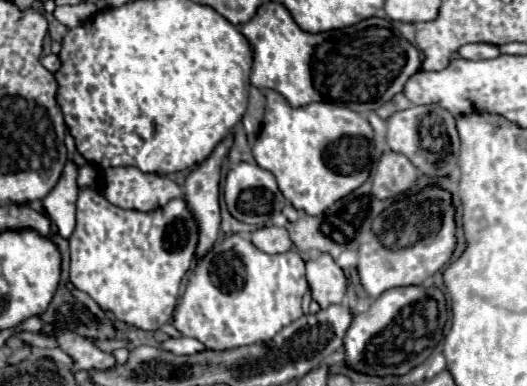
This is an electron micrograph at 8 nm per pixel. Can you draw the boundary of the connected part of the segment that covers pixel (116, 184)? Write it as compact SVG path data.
M113 167L105 169L103 195L121 209L153 211L167 201L183 197L177 183L163 175L141 173L137 167Z

